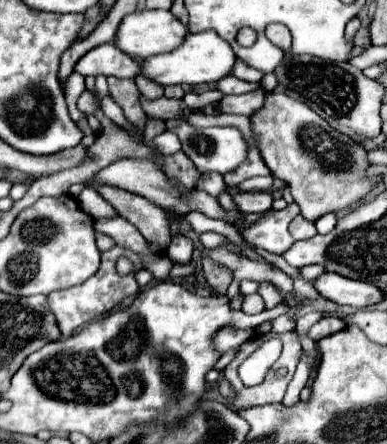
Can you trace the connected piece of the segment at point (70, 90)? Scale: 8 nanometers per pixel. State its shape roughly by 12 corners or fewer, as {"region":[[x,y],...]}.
{"region":[[70,74],[64,82],[64,94],[72,118],[82,118],[76,100],[85,90],[80,74]]}

